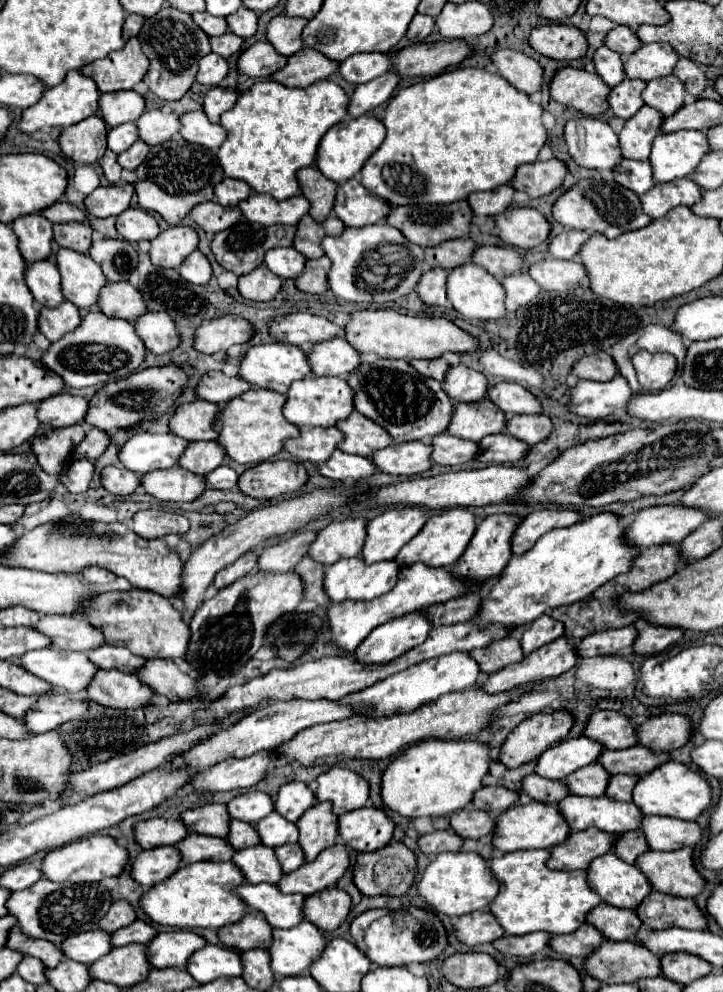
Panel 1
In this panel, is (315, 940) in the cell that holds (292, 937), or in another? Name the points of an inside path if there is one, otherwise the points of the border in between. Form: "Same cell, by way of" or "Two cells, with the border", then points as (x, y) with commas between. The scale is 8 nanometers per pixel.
Same cell, by way of (303, 940)

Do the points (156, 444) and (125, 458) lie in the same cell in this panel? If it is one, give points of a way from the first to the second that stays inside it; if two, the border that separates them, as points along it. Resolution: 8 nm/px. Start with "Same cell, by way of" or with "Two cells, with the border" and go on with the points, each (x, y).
Same cell, by way of (146, 444)

